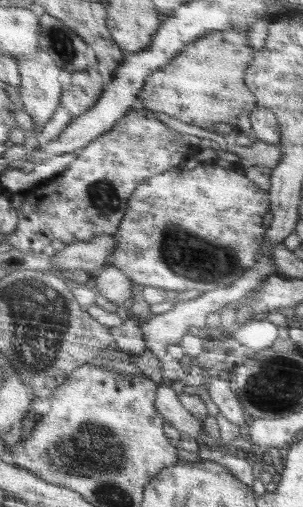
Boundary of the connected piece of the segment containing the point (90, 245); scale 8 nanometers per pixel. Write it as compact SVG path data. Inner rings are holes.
M111 235L100 236L89 242L69 244L64 250L52 252L57 272L61 269L86 270L98 274L109 264L109 256L117 248L116 238Z

